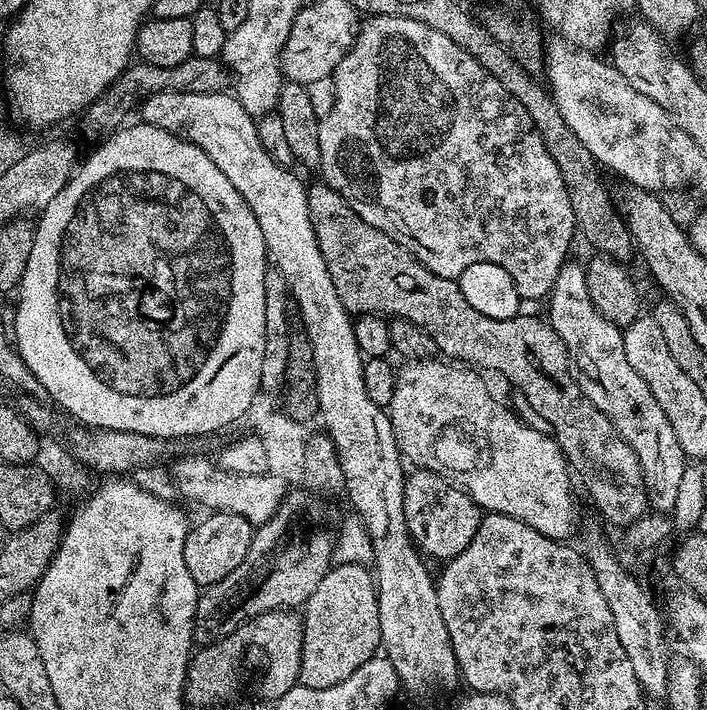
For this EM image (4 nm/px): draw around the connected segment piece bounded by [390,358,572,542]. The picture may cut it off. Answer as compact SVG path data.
M429 358L423 361L419 366L416 366L413 372L401 371L399 373L394 398L390 405L390 415L392 417L392 432L396 436L396 446L400 449L401 457L407 458L409 461L412 459L416 463L417 469L441 473L445 480L463 488L472 497L472 501L479 504L485 513L518 518L522 522L526 522L526 526L534 526L534 530L538 530L538 534L546 534L551 540L567 541L569 539L568 531L572 528L572 484L568 481L570 465L564 459L564 452L547 431L524 423L509 405L507 408L506 405L499 404L492 397L491 390L484 385L484 380L479 375L483 376L471 367L457 366L455 363L445 362L440 358Z

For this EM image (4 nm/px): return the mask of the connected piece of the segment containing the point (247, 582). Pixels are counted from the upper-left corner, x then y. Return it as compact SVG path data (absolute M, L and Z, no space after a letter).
M284 508L280 516L273 514L252 533L250 550L246 558L235 570L230 570L222 582L207 585L196 598L196 623L194 632L197 637L205 636L205 641L222 640L236 631L241 624L273 610L296 610L304 605L314 594L318 582L331 567L334 540L324 540L324 536L308 536L308 532L292 532L292 512Z

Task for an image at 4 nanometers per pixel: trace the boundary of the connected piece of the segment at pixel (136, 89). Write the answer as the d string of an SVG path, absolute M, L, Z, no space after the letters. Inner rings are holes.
M192 55L186 58L186 62L178 62L178 66L154 66L143 62L129 63L115 82L116 88L110 85L97 100L94 101L96 108L89 106L83 113L88 118L89 137L107 138L112 135L113 130L108 127L108 120L119 120L125 123L126 110L135 106L143 105L149 96L162 94L163 92L189 92L190 94L214 94L225 91L230 84L230 76L223 63L215 56Z

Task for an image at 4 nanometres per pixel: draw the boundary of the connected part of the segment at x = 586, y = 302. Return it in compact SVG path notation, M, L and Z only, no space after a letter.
M565 263L547 304L547 319L558 338L562 338L568 347L571 363L579 376L580 389L592 405L612 419L622 439L634 450L642 466L649 505L657 512L671 513L686 467L684 451L682 446L678 446L678 438L674 438L674 426L670 426L666 414L662 414L662 406L658 406L658 398L654 398L654 394L650 394L650 386L642 382L642 374L630 366L624 349L623 331L602 318L594 302L590 302L590 290L581 265Z

